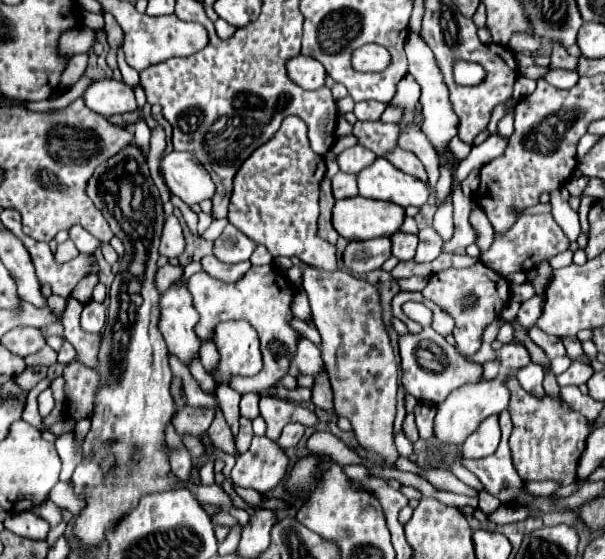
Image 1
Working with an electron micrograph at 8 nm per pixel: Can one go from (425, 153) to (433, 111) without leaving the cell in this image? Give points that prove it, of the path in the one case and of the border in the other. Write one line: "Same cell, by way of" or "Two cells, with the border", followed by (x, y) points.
Two cells, with the border (421, 127), (422, 131), (426, 134), (427, 140), (436, 150), (440, 160), (440, 179), (438, 179), (438, 184), (434, 191)

